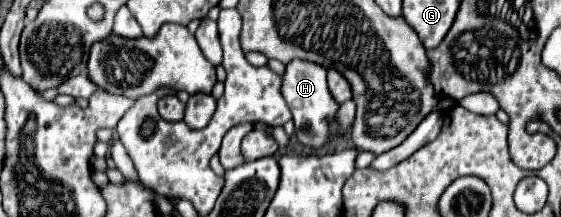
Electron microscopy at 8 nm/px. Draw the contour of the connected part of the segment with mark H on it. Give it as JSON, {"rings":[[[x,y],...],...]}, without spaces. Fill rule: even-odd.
{"rings":[[[294,59],[292,63],[286,65],[282,95],[288,103],[288,109],[292,111],[298,141],[304,147],[320,149],[320,147],[326,147],[334,139],[332,123],[334,123],[336,111],[340,107],[338,103],[352,99],[352,89],[350,89],[350,83],[344,79],[344,75],[340,75],[336,69],[328,69],[328,85],[326,85],[326,69],[324,67],[320,67],[318,63],[312,63],[312,61]],[[328,87],[332,89],[332,93]]]}

